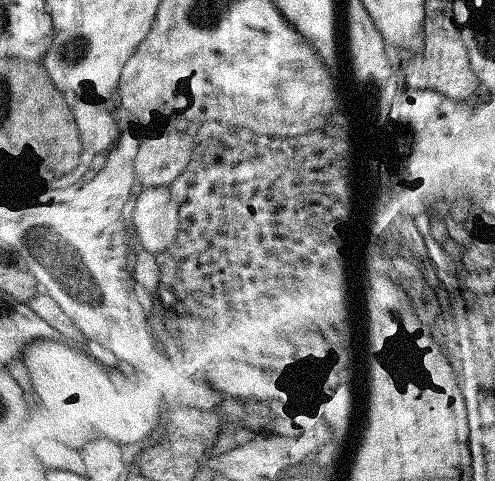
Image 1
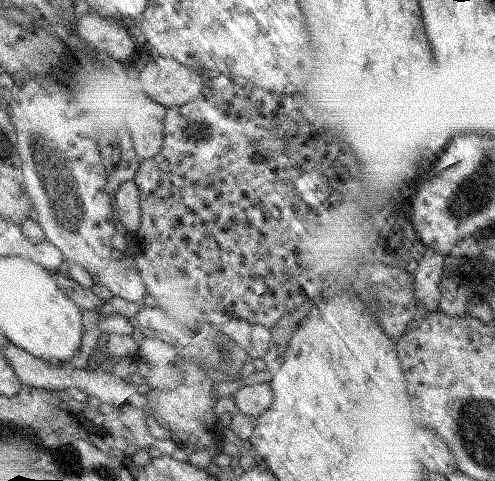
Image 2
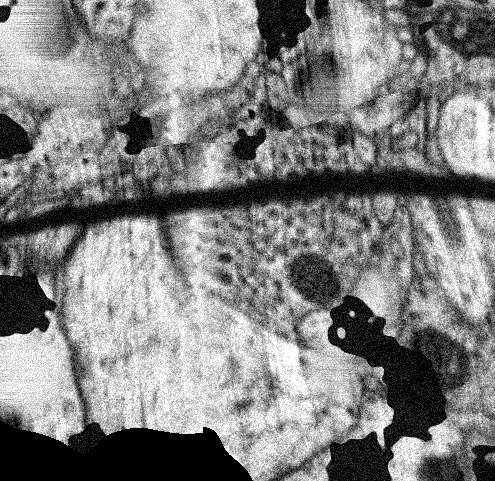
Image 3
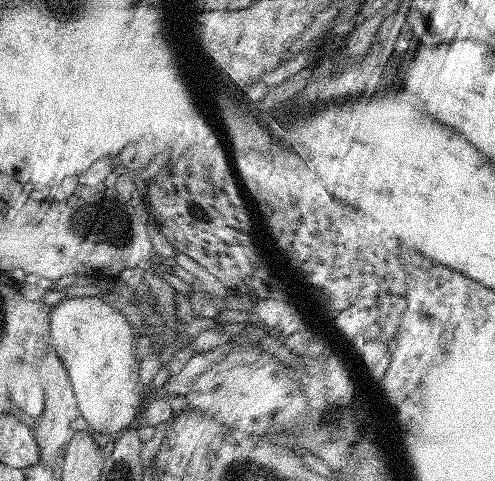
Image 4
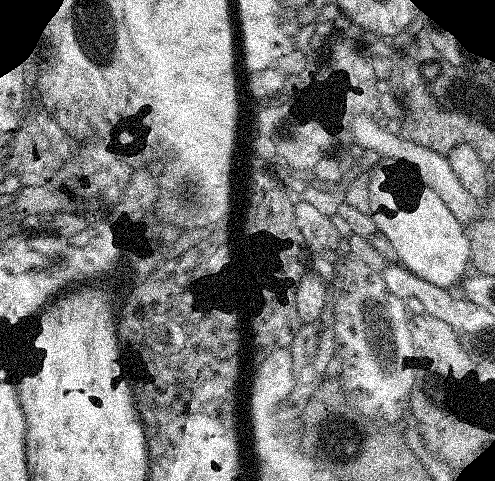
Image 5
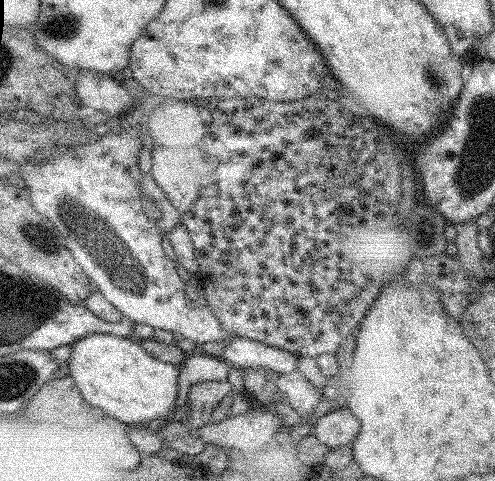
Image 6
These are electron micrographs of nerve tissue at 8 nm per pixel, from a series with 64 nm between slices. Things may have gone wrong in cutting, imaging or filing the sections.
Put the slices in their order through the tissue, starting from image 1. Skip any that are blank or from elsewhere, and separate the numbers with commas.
1, 6, 2, 5, 3, 4

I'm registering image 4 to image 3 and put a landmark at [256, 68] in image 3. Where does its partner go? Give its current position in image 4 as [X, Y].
[122, 163]

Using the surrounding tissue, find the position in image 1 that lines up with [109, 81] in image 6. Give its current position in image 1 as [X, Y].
[106, 116]

